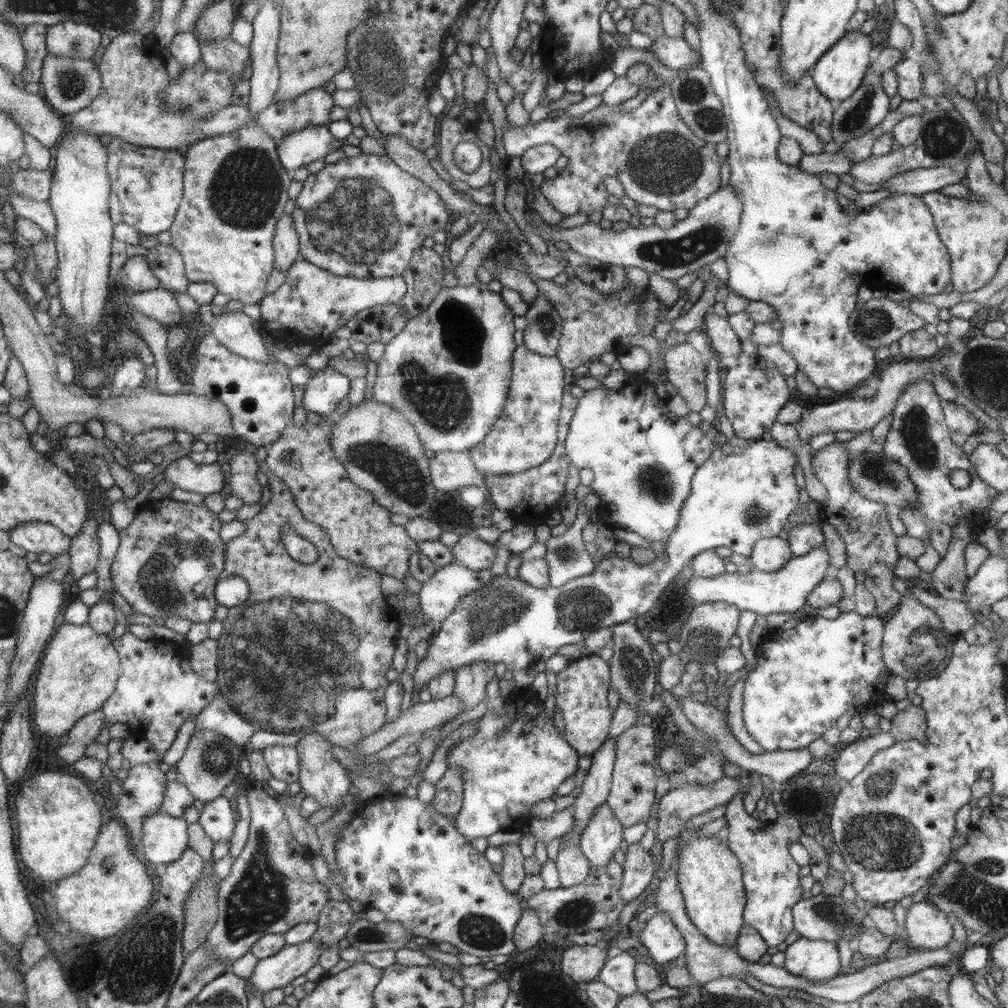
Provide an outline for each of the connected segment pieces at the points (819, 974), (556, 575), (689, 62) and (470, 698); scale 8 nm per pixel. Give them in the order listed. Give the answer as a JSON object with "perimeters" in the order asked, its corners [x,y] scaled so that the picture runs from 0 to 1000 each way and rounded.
{"perimeters":[[[[794,929],[781,938],[778,945],[777,960],[805,974],[826,970],[833,960],[829,937],[824,934]]],[[[573,498],[569,519],[557,532],[541,532],[544,580],[553,582],[567,573],[585,568],[589,563],[588,547],[577,538],[576,526],[583,519],[585,506]]],[[[655,36],[647,42],[644,50],[656,64],[666,69],[691,65],[694,60],[692,51],[688,51],[678,36],[672,38]]],[[[475,656],[458,661],[451,667],[451,679],[447,690],[455,692],[460,698],[459,706],[469,702],[481,692],[482,679],[491,671],[491,665],[488,657]]]]}

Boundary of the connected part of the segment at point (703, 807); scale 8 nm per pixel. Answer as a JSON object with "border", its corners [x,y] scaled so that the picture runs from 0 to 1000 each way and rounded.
{"border":[[[715,771],[713,774],[710,774],[708,777],[703,778],[695,778],[689,776],[681,776],[674,780],[668,780],[668,783],[664,783],[661,787],[659,787],[650,797],[652,801],[652,811],[649,814],[646,814],[646,818],[648,819],[650,833],[655,833],[657,836],[660,833],[664,833],[664,831],[668,831],[673,829],[673,824],[677,823],[677,819],[686,812],[686,810],[689,810],[690,808],[695,808],[696,806],[702,806],[705,802],[709,802],[709,800],[713,800],[714,798],[719,798],[725,794],[725,791],[737,781],[743,782],[744,776],[742,776],[742,780],[736,780],[734,776],[730,772],[723,771]]]}

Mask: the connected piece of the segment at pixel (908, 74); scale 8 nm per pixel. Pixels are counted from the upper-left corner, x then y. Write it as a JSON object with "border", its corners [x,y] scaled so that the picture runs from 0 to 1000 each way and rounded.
{"border":[[[899,56],[888,63],[886,69],[891,82],[889,92],[895,98],[906,100],[916,95],[916,71],[908,58]]]}

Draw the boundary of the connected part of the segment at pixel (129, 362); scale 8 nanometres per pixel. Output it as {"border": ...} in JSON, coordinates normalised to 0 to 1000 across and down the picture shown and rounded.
{"border":[[[126,351],[122,360],[116,364],[109,379],[109,393],[120,394],[125,387],[134,387],[134,384],[142,381],[145,364],[135,354],[135,351]]]}

